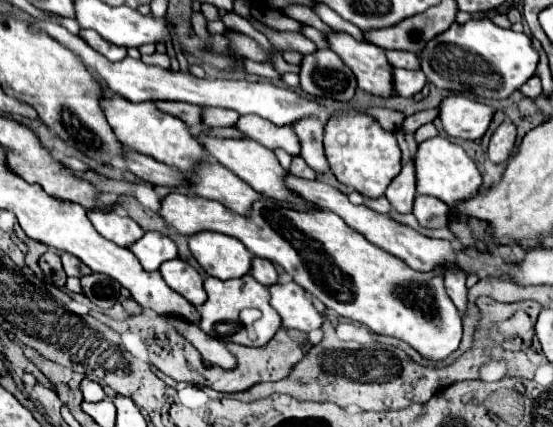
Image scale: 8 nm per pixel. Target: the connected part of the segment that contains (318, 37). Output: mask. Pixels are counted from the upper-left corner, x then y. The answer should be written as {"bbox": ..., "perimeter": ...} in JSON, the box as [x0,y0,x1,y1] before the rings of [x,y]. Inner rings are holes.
{"bbox":[301,23,327,47],"perimeter":[[[301,23],[301,33],[303,33],[307,39],[311,39],[317,47],[327,47],[327,45],[323,43],[323,35],[321,35],[315,27],[311,27],[311,25],[303,25],[303,23]]]}

